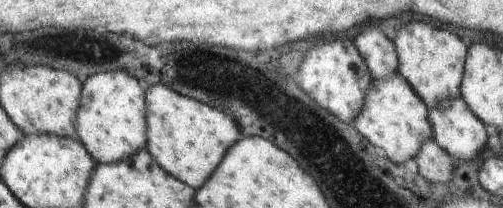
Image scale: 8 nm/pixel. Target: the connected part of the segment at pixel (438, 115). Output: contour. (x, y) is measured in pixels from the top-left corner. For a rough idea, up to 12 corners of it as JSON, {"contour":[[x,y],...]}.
{"contour":[[463,98],[428,110],[437,145],[460,162],[485,149],[485,124]]}

